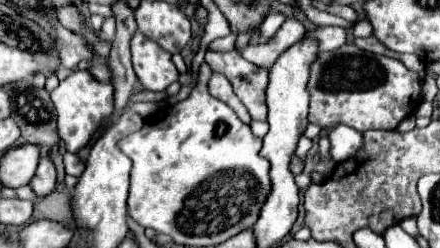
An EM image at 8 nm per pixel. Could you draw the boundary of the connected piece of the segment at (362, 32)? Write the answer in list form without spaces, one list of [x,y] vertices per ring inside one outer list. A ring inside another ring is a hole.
[[[365,19],[356,22],[352,29],[355,38],[365,38],[373,35],[373,28],[371,27],[371,24]]]

